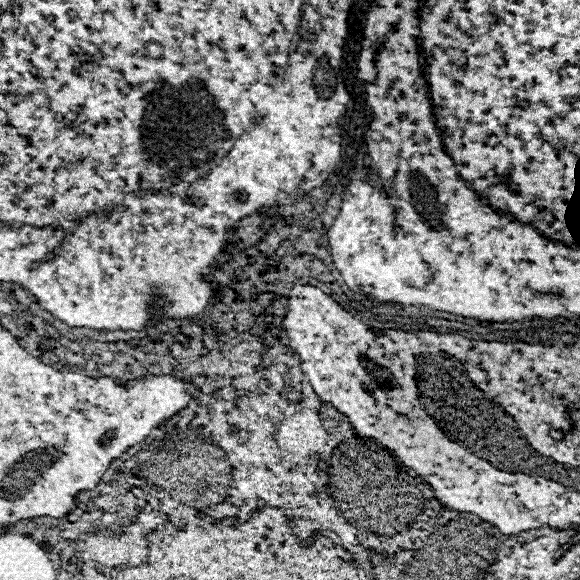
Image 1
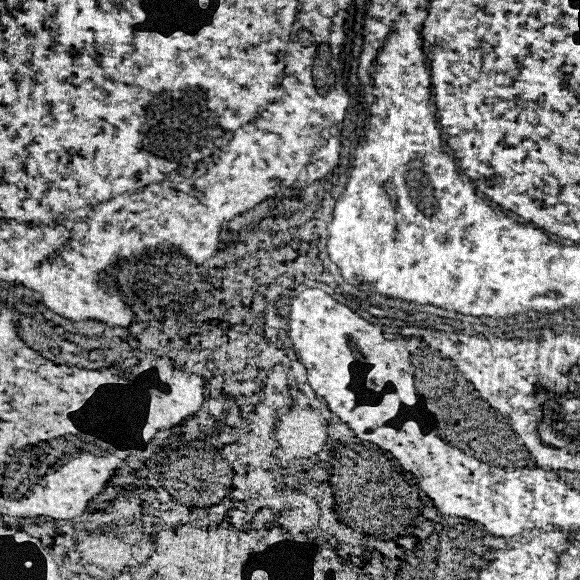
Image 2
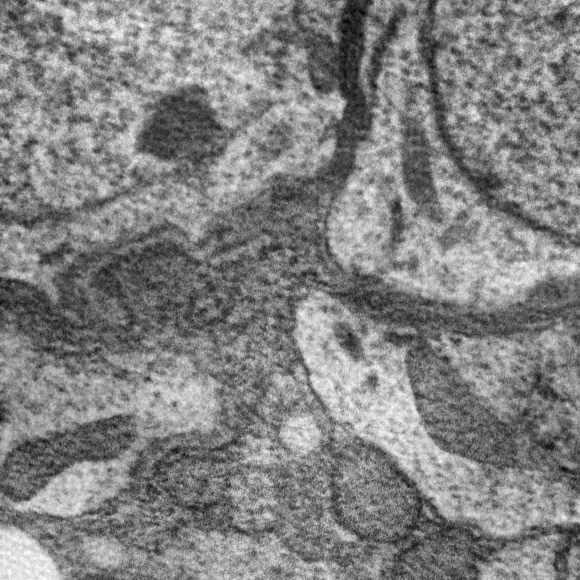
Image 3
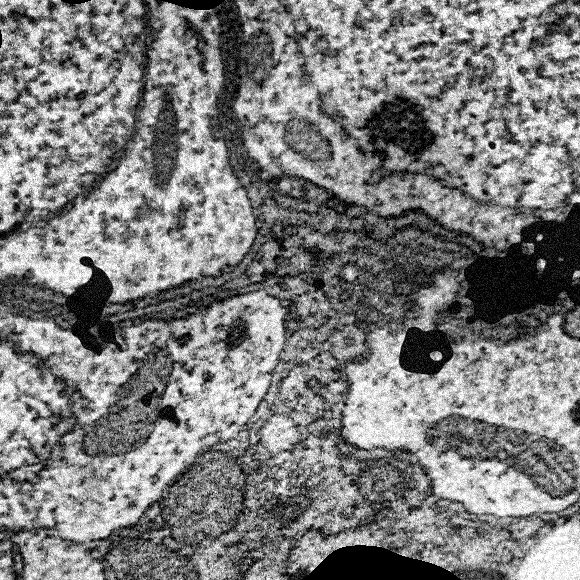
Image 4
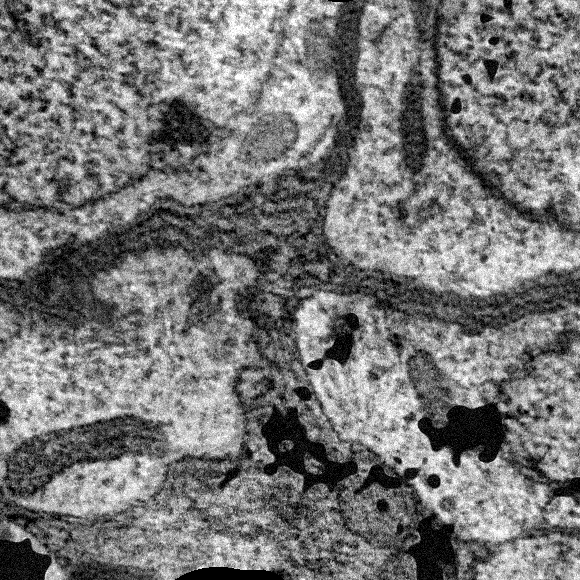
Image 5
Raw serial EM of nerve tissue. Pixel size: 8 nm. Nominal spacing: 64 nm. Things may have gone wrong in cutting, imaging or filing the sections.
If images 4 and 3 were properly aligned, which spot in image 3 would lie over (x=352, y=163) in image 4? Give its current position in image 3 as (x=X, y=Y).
(x=227, y=163)

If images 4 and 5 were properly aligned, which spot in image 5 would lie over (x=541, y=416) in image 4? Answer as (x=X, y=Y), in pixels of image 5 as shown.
(x=38, y=416)

